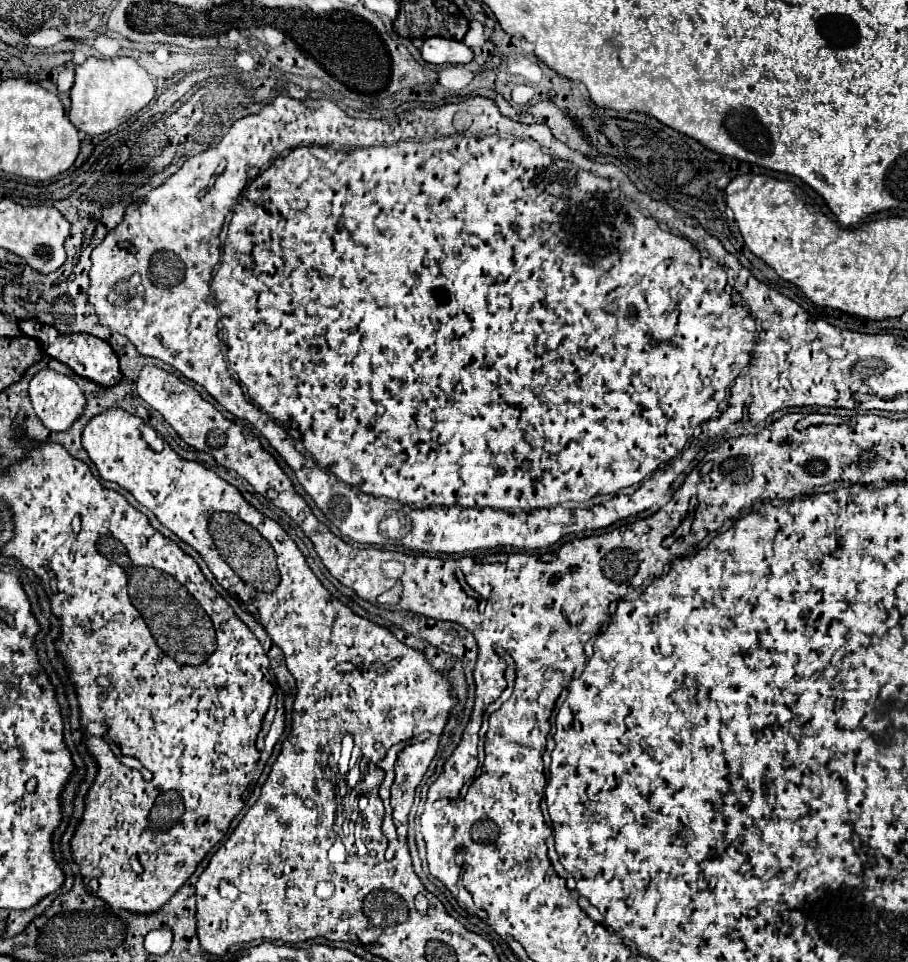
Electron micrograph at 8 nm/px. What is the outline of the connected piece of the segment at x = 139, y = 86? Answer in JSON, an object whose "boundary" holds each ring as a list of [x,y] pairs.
{"boundary":[[[89,57],[83,65],[75,67],[75,85],[71,87],[71,109],[69,119],[71,123],[85,135],[101,135],[113,131],[137,111],[141,111],[151,99],[155,97],[155,83],[151,75],[133,59],[133,57],[113,57],[113,59],[97,59]]]}

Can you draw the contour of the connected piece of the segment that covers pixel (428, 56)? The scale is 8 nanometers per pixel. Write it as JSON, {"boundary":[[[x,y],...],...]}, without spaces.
{"boundary":[[[427,37],[423,39],[421,57],[431,65],[463,65],[473,59],[473,51],[463,41],[447,37]]]}

